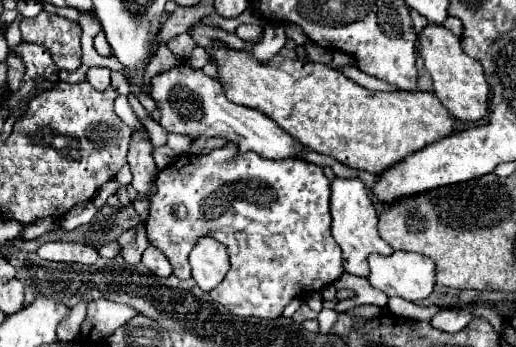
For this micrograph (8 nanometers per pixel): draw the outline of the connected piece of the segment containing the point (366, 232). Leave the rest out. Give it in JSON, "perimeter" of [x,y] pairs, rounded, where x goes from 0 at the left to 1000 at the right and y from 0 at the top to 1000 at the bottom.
{"perimeter":[[[661,513],[645,519],[645,530],[641,530],[641,622],[645,622],[641,674],[665,726],[669,784],[711,801],[715,795],[715,767],[711,767],[715,732],[754,738],[766,726],[731,669],[731,634],[734,634],[731,605],[719,582],[715,548],[707,542],[707,530],[700,519],[692,519],[692,513],[688,519],[661,519]]]}

